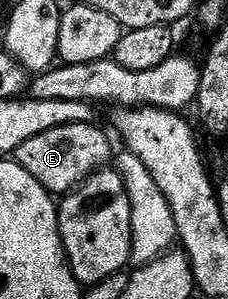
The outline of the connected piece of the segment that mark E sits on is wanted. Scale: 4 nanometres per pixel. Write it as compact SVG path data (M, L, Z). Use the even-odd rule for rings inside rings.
M97 123L69 124L56 126L56 130L44 130L44 134L36 134L36 138L28 138L24 146L16 153L16 162L40 186L44 186L51 194L69 194L75 188L86 183L95 172L101 172L111 163L110 140L97 128Z

